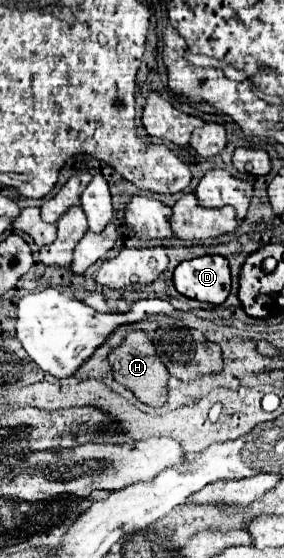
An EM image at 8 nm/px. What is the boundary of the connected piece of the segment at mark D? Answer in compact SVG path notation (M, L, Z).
M203 255L183 261L173 273L173 283L185 297L221 305L231 289L229 261L221 255Z

